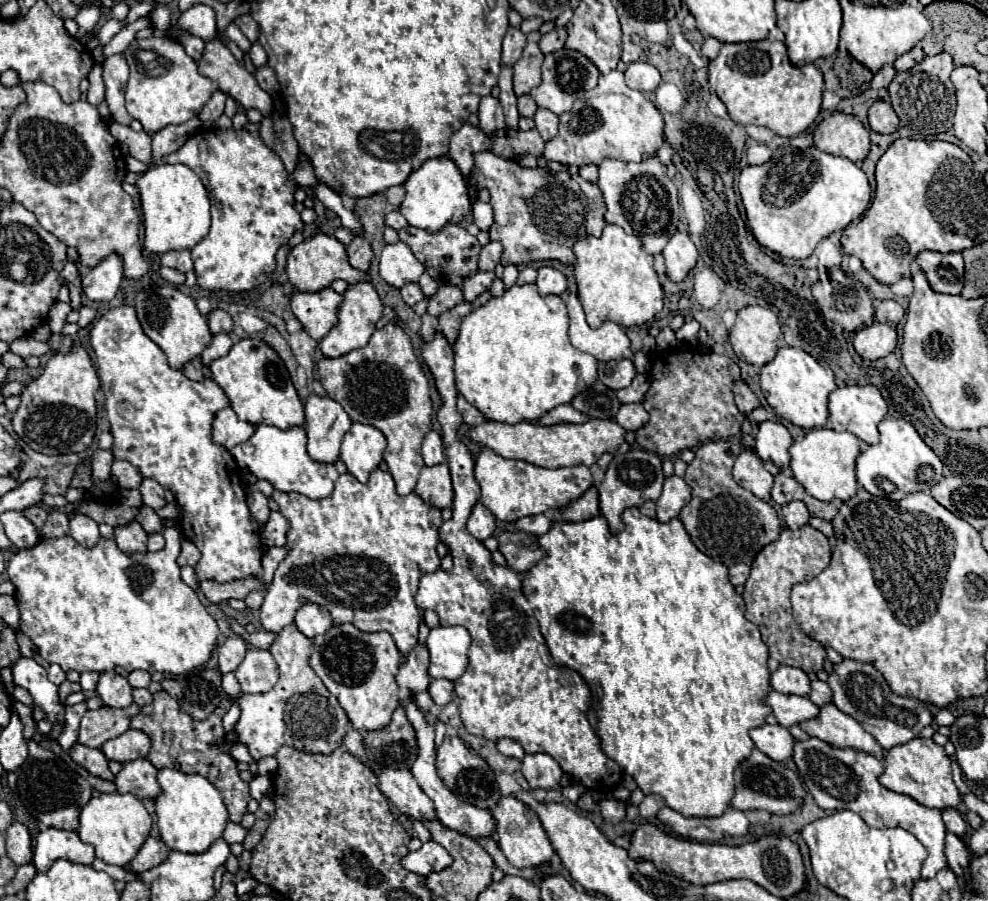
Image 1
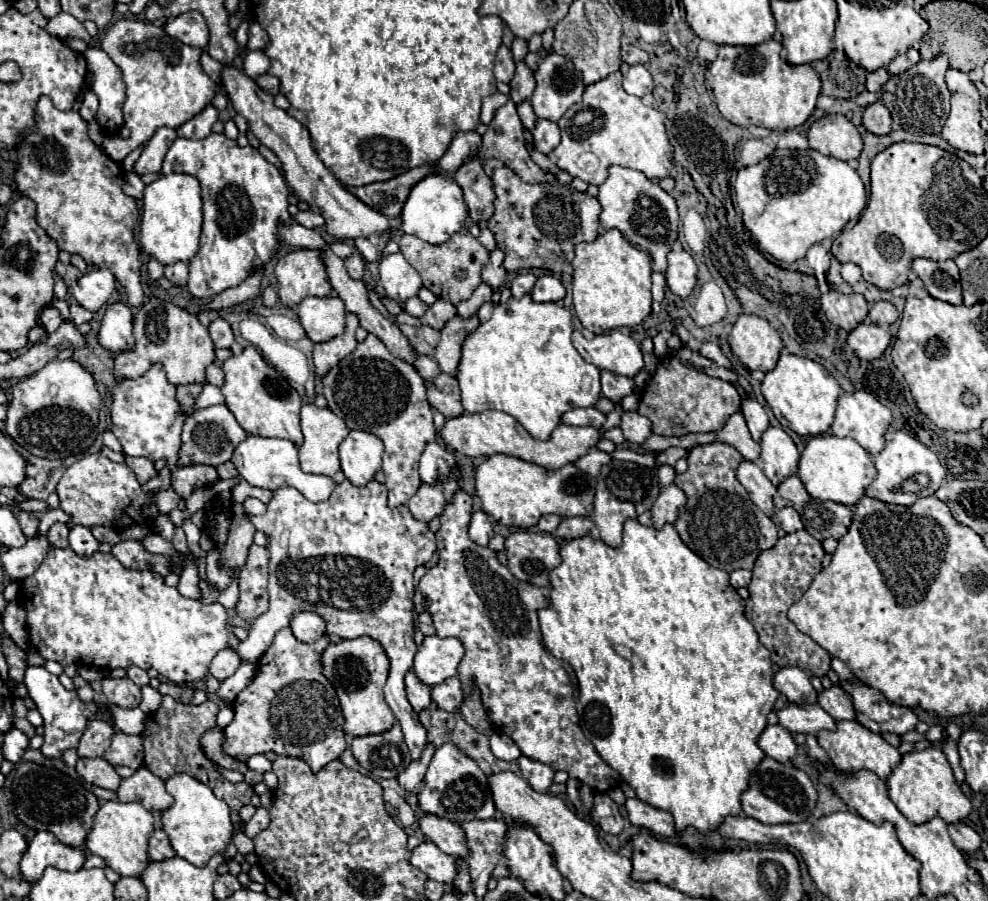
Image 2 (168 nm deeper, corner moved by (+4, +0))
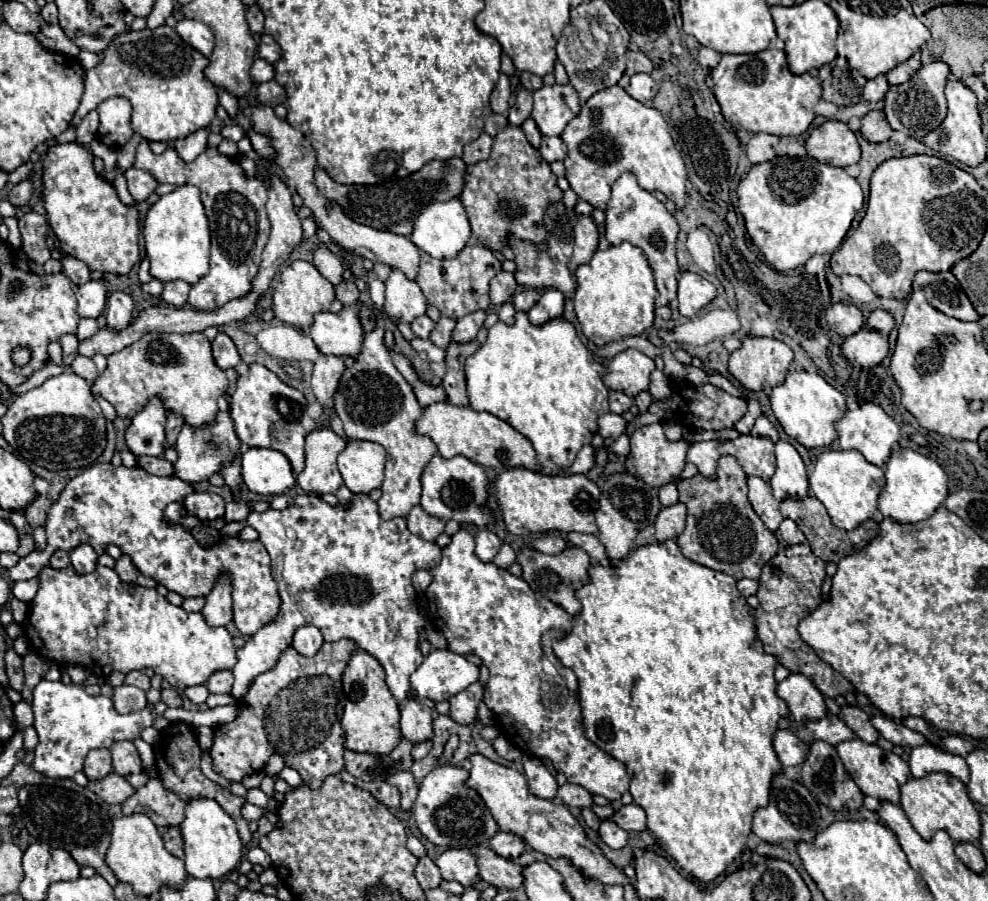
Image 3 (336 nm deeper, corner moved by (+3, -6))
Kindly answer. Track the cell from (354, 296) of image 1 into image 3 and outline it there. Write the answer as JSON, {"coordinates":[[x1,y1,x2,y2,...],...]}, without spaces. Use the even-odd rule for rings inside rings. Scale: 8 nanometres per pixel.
{"coordinates":[[319,354,313,366,313,378,311,378,311,388,319,404,323,406,333,406,331,398,337,390,339,378,345,370,345,358,343,356,325,356]]}

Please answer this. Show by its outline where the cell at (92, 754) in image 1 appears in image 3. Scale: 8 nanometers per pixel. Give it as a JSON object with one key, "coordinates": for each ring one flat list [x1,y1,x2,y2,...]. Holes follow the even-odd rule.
{"coordinates":[[111,772,107,774,105,778,99,778,99,780,91,780,87,784,87,788,91,792,95,792,101,800,105,800,107,804,123,804,133,792,135,788,119,774]]}

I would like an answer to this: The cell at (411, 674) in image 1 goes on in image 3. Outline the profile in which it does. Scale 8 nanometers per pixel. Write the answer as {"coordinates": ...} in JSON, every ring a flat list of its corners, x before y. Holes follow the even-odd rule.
{"coordinates":[[409,698,401,708,401,734,413,744,431,738,431,708,417,698]]}

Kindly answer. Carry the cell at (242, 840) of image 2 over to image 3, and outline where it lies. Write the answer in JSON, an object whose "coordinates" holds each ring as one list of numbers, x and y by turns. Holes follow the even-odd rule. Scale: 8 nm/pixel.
{"coordinates":[[255,846,255,848,249,848,249,852,247,852,247,860,251,862,251,864,261,864,263,868,271,868,271,860,269,860,269,856,259,848,259,846]]}

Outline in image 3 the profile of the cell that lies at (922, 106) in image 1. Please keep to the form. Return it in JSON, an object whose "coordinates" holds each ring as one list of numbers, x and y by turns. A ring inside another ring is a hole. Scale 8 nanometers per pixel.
{"coordinates":[[931,62,919,68,909,82,891,86,885,96,885,116,893,130,899,130,911,138,925,138,931,130,939,128,947,114,947,100,945,100,945,84,949,76,949,66,945,62]]}

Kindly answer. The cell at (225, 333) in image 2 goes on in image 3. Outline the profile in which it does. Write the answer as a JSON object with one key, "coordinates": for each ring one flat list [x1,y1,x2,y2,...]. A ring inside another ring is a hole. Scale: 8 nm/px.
{"coordinates":[[219,332,211,344,213,344,213,358,219,368,227,370,227,368,235,368,239,364,241,356,239,356,233,340,227,334]]}

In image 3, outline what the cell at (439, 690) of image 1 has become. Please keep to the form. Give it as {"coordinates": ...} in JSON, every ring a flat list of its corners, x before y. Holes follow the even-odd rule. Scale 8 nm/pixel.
{"coordinates":[[471,684,469,688,465,688,465,692,459,692,457,696,453,696,453,700,449,700,449,718,453,718,459,724,473,724,477,718,477,704,481,702,481,698,481,684]]}

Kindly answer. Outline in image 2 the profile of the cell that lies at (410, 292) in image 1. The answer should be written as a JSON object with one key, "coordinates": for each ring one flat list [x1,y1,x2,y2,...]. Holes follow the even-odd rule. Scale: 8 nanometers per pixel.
{"coordinates":[[410,298,410,300,404,302,404,312,410,314,410,316,414,316,414,318,422,318,426,308,428,308,428,306,426,306,420,298]]}

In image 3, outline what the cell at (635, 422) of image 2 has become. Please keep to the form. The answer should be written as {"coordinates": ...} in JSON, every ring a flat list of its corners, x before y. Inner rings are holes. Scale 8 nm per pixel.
{"coordinates":[[649,424,649,426,639,426,631,434,631,454,627,456,627,472,635,474,637,478,645,480,645,484,659,488,667,482,675,482,679,476,681,468,685,466,685,452,689,448,689,442,677,440,669,442,663,434,661,424]]}

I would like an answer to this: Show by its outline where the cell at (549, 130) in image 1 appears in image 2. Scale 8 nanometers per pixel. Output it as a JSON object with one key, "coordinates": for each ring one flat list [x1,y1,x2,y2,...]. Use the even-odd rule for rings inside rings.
{"coordinates":[[538,120,536,128,532,130,532,138,534,138,534,146,536,150,550,154,558,144,560,144,560,130,556,122,548,122,548,120]]}

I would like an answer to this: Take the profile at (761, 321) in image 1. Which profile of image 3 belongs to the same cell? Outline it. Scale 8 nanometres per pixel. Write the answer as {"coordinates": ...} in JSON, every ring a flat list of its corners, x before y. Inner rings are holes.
{"coordinates":[[747,336,741,342,741,348,737,348,729,358,729,372,747,388,747,390,763,390,773,388,785,380,785,372,789,370,793,362,791,348,775,338,765,336]]}

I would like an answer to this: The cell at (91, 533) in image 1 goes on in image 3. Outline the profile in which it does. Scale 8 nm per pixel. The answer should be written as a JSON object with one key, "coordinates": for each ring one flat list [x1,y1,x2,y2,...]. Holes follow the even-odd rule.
{"coordinates":[[79,544,77,548,71,550,71,564,75,572,81,574,93,572,93,568,97,566,97,552,89,544]]}

